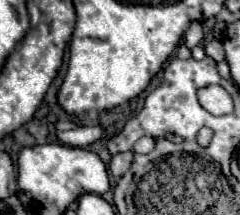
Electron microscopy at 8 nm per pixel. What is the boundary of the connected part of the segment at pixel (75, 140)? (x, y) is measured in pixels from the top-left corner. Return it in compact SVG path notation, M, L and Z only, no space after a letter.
M83 126L83 128L73 128L69 132L57 132L57 138L65 144L65 146L87 146L93 144L95 140L99 140L103 134L101 126Z

